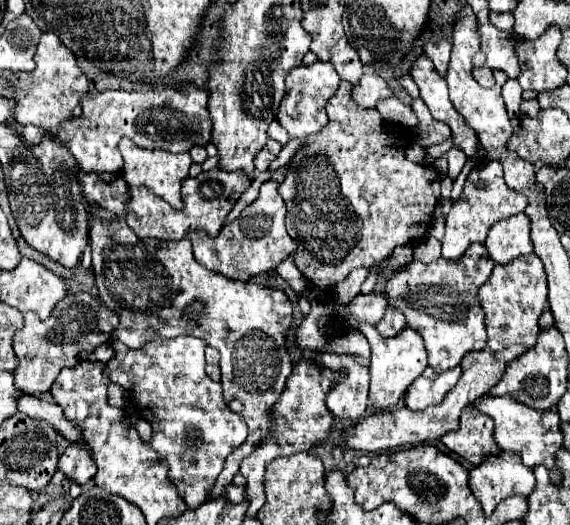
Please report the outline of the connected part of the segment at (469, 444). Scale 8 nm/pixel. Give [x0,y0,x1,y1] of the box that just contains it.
[441,406,499,466]

